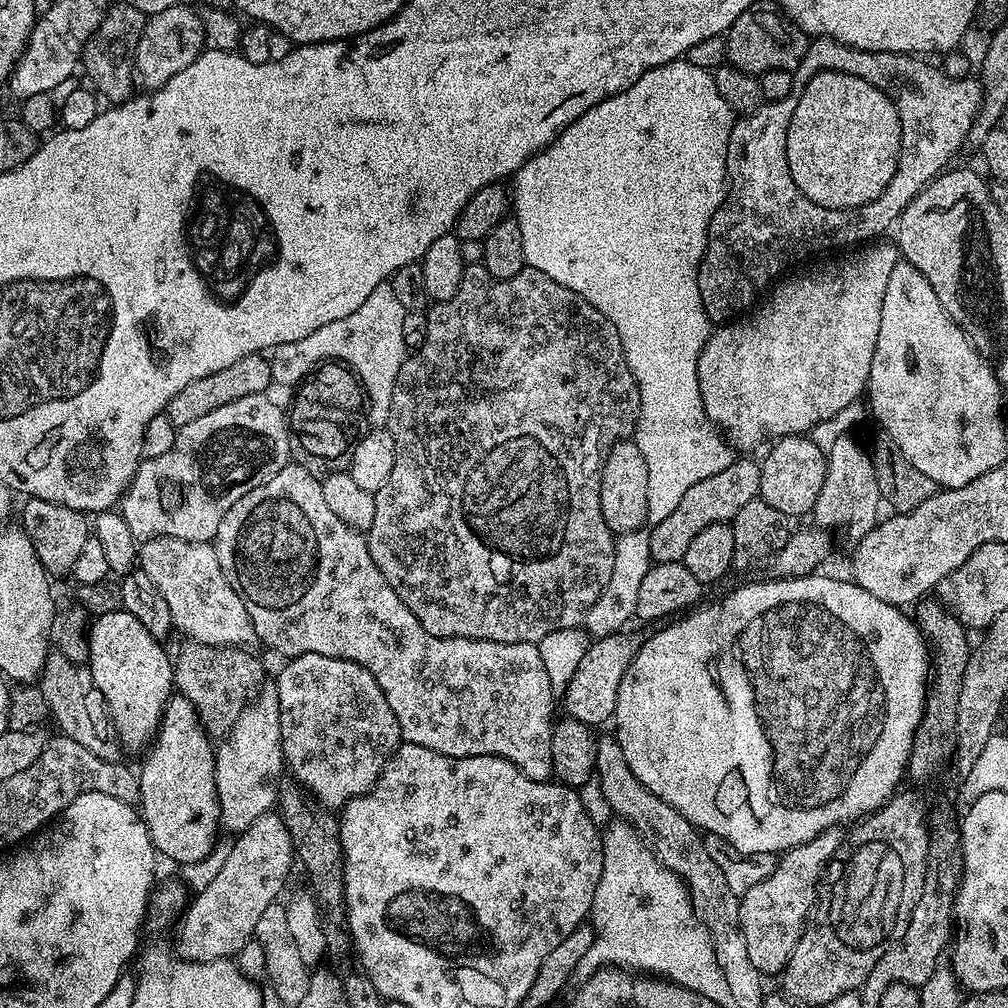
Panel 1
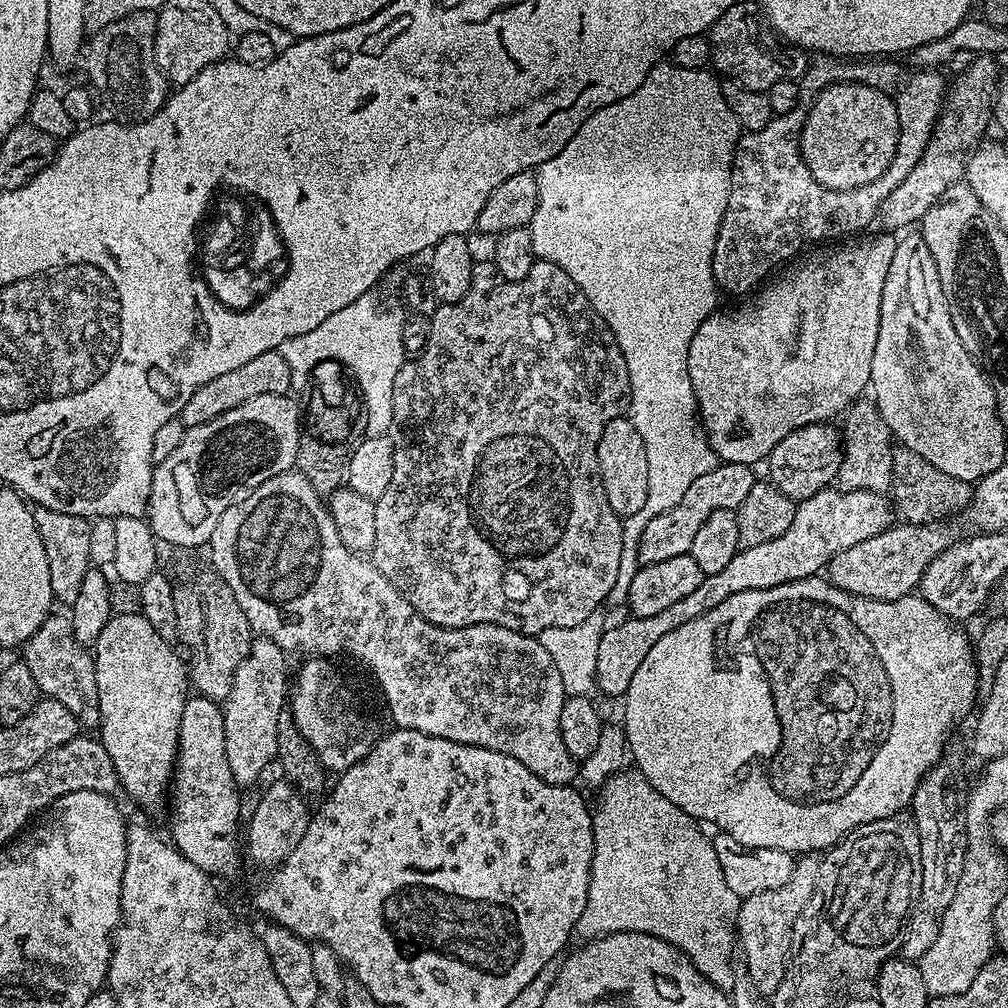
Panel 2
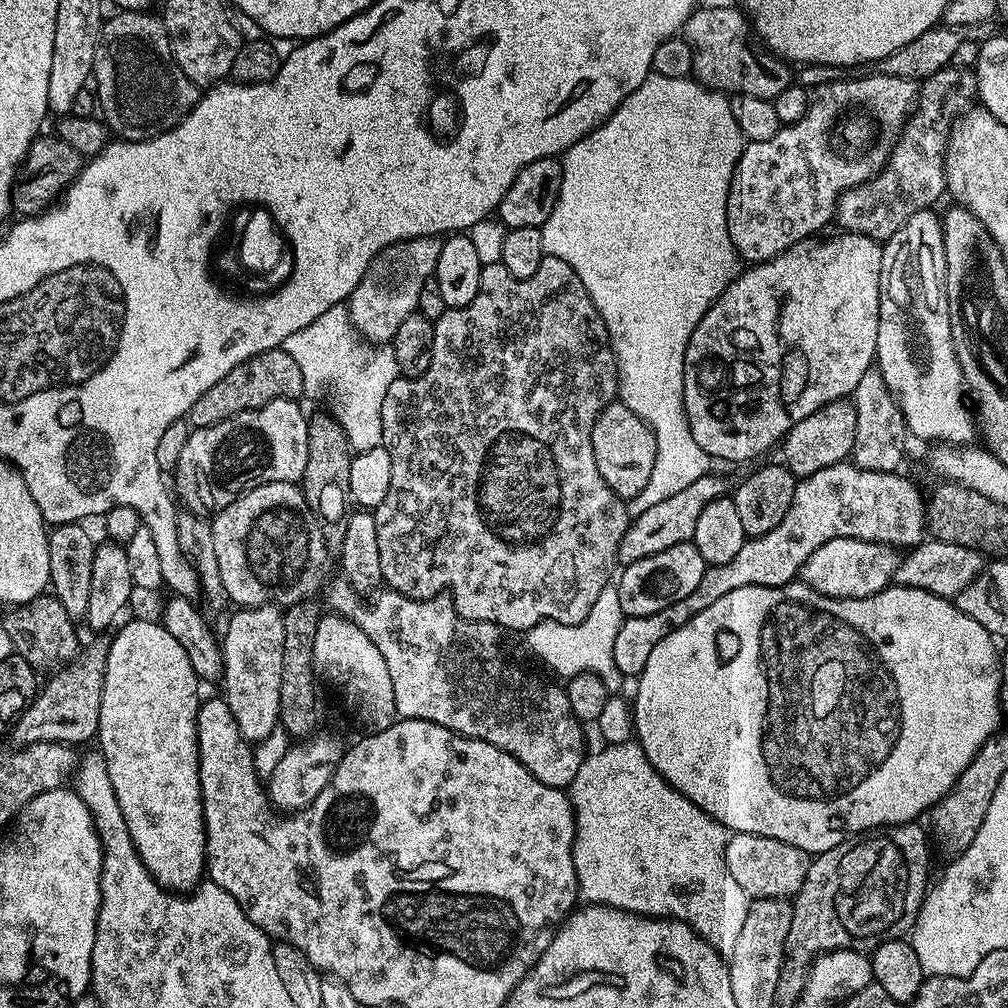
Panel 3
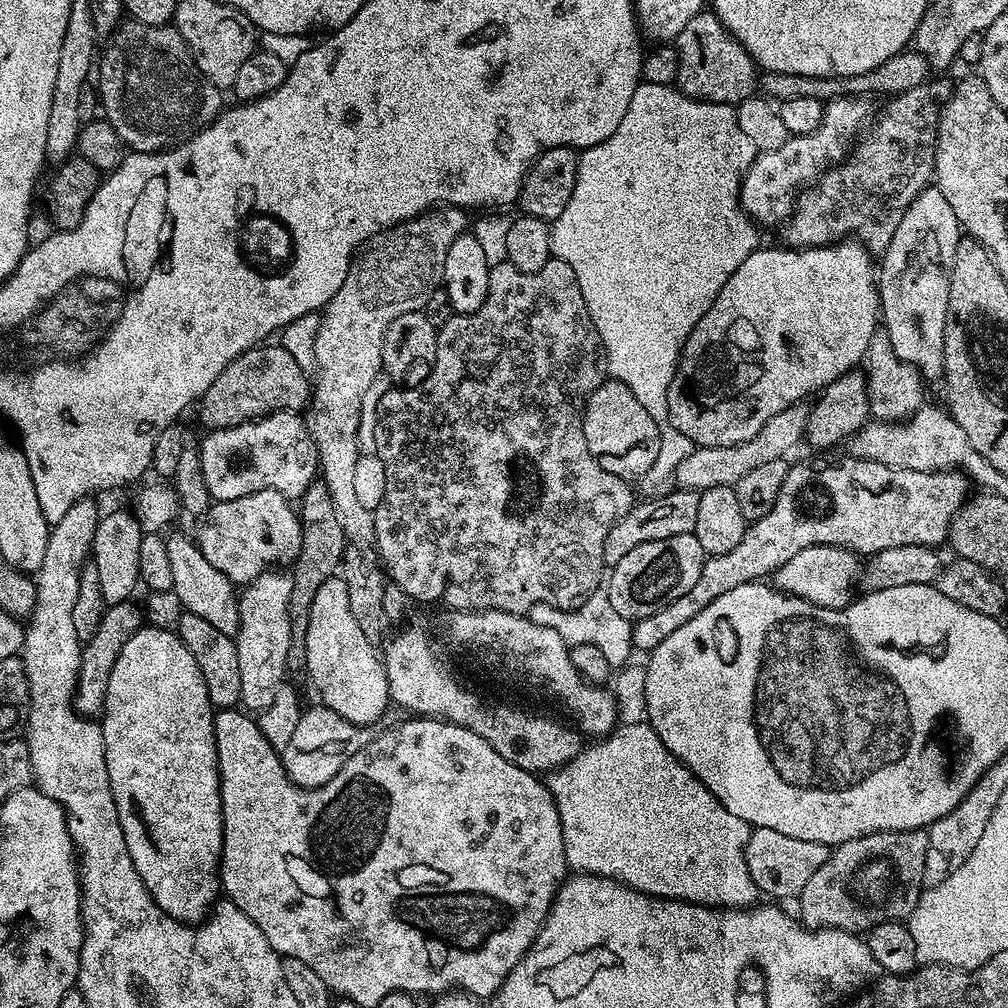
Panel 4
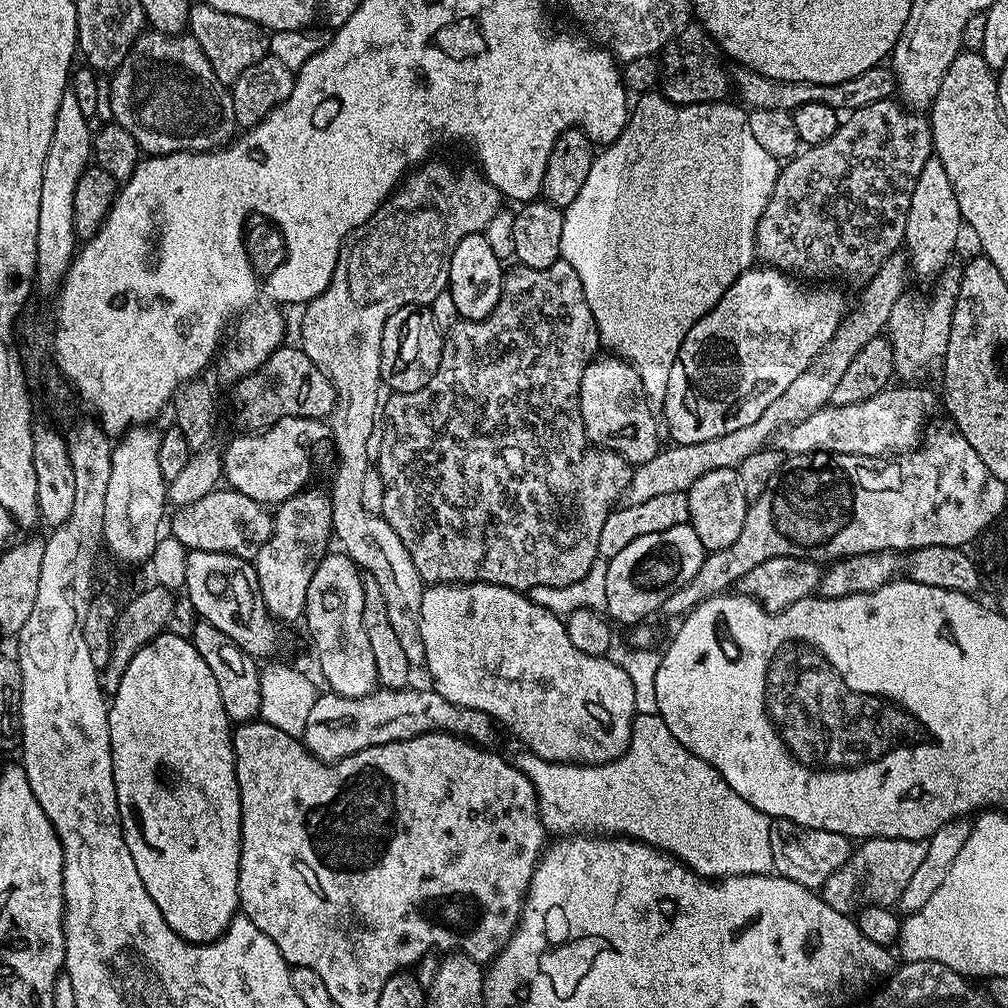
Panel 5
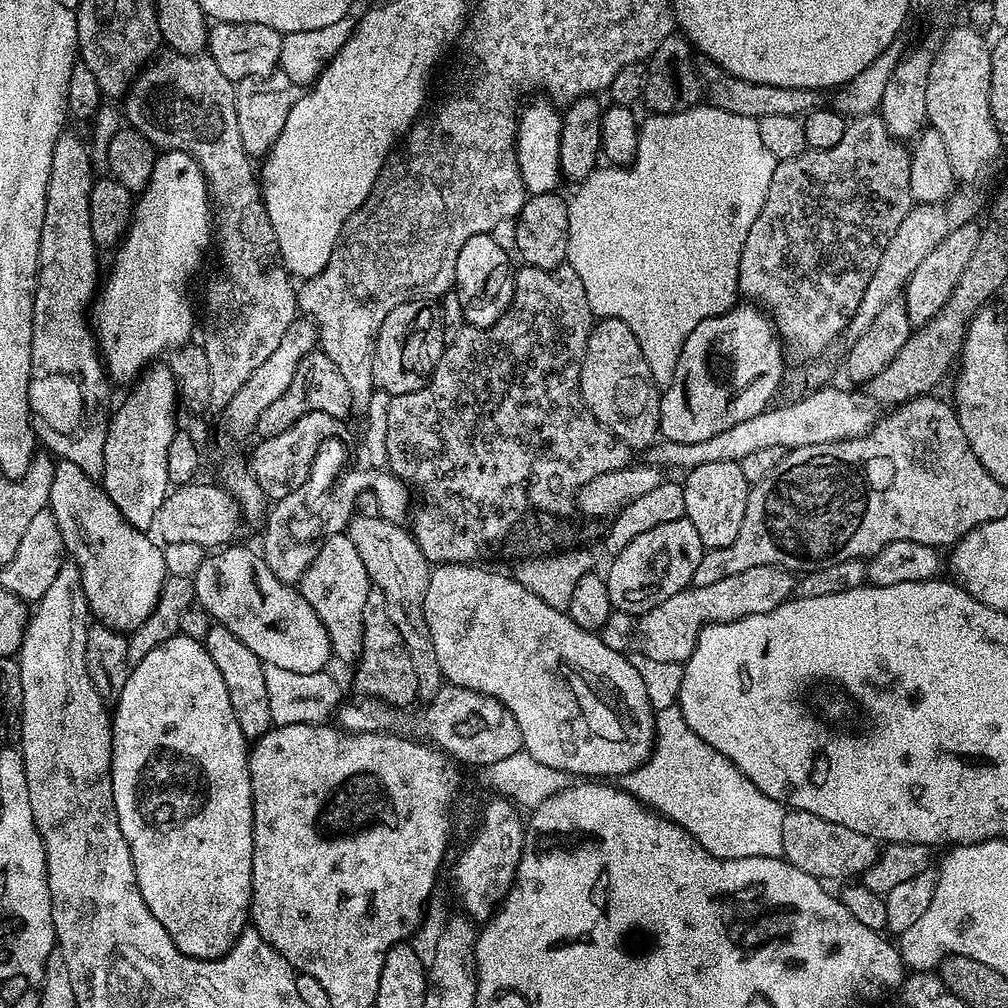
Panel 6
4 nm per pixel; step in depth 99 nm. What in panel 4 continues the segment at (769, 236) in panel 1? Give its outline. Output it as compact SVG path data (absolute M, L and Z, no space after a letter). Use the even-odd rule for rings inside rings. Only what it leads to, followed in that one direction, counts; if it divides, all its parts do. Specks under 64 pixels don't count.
M839 96L829 100L825 103L818 130L805 136L789 136L785 144L778 146L778 150L757 152L740 187L740 207L757 225L765 224L773 229L783 225L791 216L801 191L815 184L829 168L849 155L854 141L869 123L868 104L863 96Z

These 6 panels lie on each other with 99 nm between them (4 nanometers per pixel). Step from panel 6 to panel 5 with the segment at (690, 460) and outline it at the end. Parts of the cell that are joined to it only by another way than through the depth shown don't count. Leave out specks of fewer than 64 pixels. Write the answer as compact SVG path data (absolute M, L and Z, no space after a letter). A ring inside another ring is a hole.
M924 386L896 387L883 388L874 394L874 398L866 398L866 402L854 402L850 406L837 404L818 410L818 414L810 414L810 418L779 433L774 440L775 447L793 456L805 456L808 452L830 452L888 458L893 454L910 452L921 443L926 425L933 419L931 416L936 408L938 412L938 396L928 388L920 388Z

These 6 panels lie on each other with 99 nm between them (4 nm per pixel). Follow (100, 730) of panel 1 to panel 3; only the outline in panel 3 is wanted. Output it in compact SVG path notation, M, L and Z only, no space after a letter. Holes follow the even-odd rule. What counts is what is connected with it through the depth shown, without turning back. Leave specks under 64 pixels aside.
M55 594L39 596L29 604L12 606L5 612L8 613L2 616L2 622L6 626L6 634L10 634L15 655L26 658L26 662L30 662L33 668L56 670L76 659L82 640L76 637L77 625L70 618L70 614L66 614L66 609Z

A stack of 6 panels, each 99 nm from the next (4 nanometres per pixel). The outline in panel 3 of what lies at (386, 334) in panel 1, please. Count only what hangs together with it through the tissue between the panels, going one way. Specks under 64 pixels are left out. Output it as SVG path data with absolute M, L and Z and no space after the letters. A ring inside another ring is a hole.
M344 304L330 306L330 310L314 318L310 326L302 326L302 330L290 334L282 347L290 358L298 362L298 370L302 370L302 382L308 394L328 396L336 392L336 400L344 404L344 408L334 412L334 416L348 435L348 447L353 453L381 447L382 398L386 398L390 382L400 376L400 367L391 347L372 347L368 344L352 325Z

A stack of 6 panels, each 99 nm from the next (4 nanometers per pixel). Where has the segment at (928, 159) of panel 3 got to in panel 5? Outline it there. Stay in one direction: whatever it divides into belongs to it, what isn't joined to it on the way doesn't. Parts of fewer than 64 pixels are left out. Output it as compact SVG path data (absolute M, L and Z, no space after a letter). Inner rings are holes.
M895 99L882 102L870 102L870 106L853 108L841 119L838 130L826 142L805 147L796 153L791 160L781 167L778 178L774 182L774 190L770 194L770 202L766 202L766 210L762 210L762 218L758 218L756 227L756 260L761 265L776 268L793 278L803 278L808 282L840 282L836 280L853 280L856 286L863 286L904 243L906 218L910 210L910 198L914 194L914 186L918 182L918 174L922 174L922 166L933 155L932 126L927 115L913 110Z

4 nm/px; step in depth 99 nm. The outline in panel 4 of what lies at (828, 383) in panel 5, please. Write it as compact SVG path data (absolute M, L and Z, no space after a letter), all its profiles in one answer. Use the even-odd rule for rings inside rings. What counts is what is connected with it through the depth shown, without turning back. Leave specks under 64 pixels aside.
M804 402L790 405L786 410L776 414L774 418L770 418L770 422L766 422L766 426L762 426L762 430L758 430L758 434L754 434L754 438L741 444L710 446L709 448L693 447L686 462L682 462L678 466L674 477L675 487L685 492L699 493L710 490L714 486L731 488L742 478L746 478L746 474L750 474L750 470L756 469L757 466L785 459L789 455L787 452L796 443L804 440L808 410L809 405Z

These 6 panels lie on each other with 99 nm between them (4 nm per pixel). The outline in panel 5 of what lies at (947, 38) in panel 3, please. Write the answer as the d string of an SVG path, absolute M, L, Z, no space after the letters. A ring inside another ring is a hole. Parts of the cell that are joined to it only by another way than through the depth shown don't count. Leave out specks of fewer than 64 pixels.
M887 63L876 64L866 74L858 74L858 78L846 78L846 82L823 84L822 82L786 82L766 78L766 74L758 74L758 70L737 67L734 72L734 92L740 95L739 103L751 110L786 110L793 112L798 106L806 106L806 102L822 102L822 106L830 106L837 110L851 110L870 106L870 102L891 100L897 95L896 74Z

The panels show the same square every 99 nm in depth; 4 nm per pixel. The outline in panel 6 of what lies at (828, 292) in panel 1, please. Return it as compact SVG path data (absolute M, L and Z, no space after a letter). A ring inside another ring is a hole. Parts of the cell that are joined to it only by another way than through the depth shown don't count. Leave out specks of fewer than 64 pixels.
M737 303L728 312L698 322L698 326L690 330L682 354L678 354L674 378L660 397L660 436L670 442L706 442L706 438L714 438L722 434L722 430L738 426L738 422L754 418L773 403L772 395L784 380L784 364L784 346L771 316L751 303Z

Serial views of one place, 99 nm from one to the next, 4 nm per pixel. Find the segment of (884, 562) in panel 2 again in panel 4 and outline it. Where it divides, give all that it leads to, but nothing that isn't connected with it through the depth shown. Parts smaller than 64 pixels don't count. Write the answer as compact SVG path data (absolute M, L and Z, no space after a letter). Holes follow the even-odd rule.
M833 544L806 546L794 558L786 558L774 573L774 584L786 596L797 596L819 608L845 608L854 599L852 591L858 588L862 576L862 560L849 548Z

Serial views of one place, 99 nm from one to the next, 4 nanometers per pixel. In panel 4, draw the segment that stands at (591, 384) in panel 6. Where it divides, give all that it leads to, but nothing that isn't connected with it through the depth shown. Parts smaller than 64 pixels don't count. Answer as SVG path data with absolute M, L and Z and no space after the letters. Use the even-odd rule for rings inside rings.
M608 378L588 395L588 400L584 403L584 437L590 454L598 462L598 466L602 466L602 470L610 470L610 474L618 478L636 482L646 474L646 470L654 466L654 458L658 458L660 424L643 408L642 402L634 398L634 390L630 390L630 386Z

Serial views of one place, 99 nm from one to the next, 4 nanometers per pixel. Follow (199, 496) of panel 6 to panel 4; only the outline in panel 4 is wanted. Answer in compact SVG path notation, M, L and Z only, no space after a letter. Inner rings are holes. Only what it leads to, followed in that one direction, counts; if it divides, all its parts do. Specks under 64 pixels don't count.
M258 490L254 495L246 498L217 500L209 507L207 514L202 517L199 524L200 533L194 536L194 540L199 544L206 562L210 562L214 570L222 570L222 574L226 574L226 578L230 578L237 586L251 584L254 578L258 578L273 566L291 565L300 555L304 527L300 524L300 517L293 501L281 492Z

